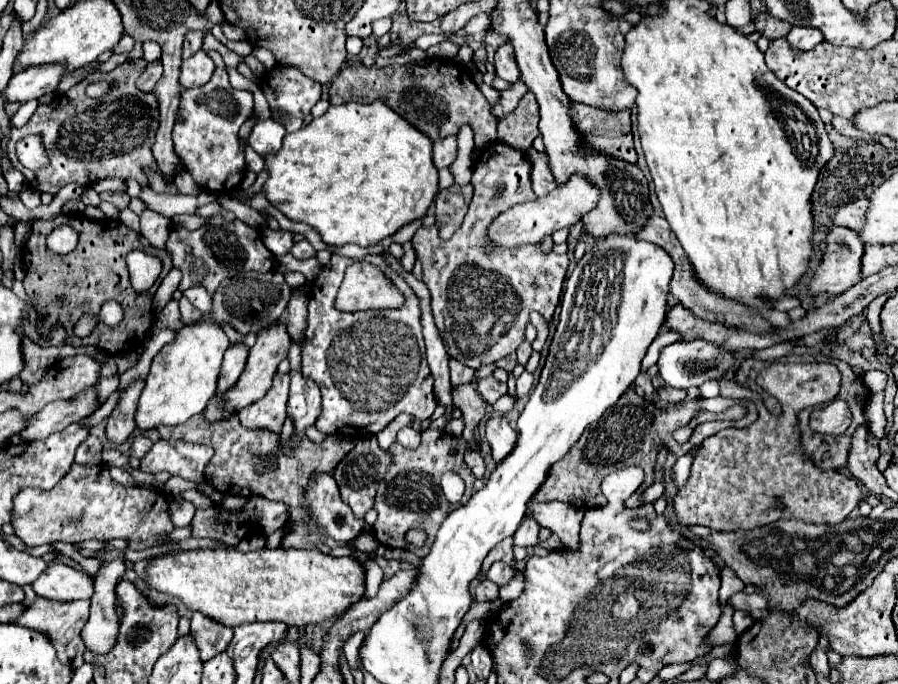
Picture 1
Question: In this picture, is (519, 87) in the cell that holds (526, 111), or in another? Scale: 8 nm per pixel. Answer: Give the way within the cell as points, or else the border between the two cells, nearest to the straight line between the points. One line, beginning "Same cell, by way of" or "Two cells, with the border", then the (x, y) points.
Two cells, with the border (499, 122), (517, 108), (521, 98), (528, 91)

